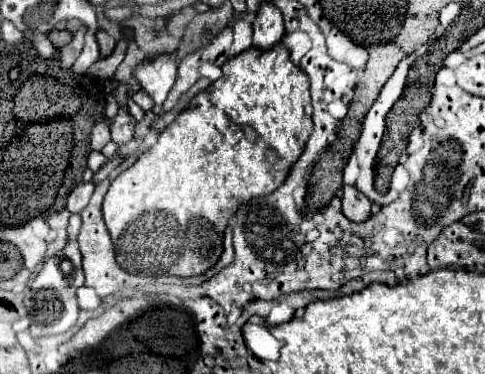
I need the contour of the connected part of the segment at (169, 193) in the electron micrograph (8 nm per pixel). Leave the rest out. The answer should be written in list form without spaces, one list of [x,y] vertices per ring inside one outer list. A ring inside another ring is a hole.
[[[276,43],[272,51],[258,51],[258,49],[248,49],[244,53],[240,53],[238,57],[228,59],[222,65],[222,77],[218,81],[214,81],[206,91],[198,93],[190,107],[186,111],[182,111],[158,137],[158,143],[154,147],[150,147],[146,153],[140,155],[140,159],[126,169],[124,173],[120,173],[104,199],[102,205],[102,217],[104,223],[108,227],[108,233],[112,237],[114,243],[114,251],[116,251],[116,261],[118,265],[134,275],[174,275],[174,277],[194,277],[194,275],[202,275],[206,273],[210,267],[216,265],[216,261],[222,255],[222,241],[224,241],[224,229],[230,221],[230,217],[236,213],[238,205],[260,197],[260,195],[268,195],[272,191],[276,191],[288,177],[292,165],[298,161],[298,157],[302,155],[306,141],[312,133],[312,99],[310,99],[310,85],[308,85],[308,77],[304,77],[302,69],[298,69],[298,65],[294,65],[290,61],[290,53],[282,43]]]

